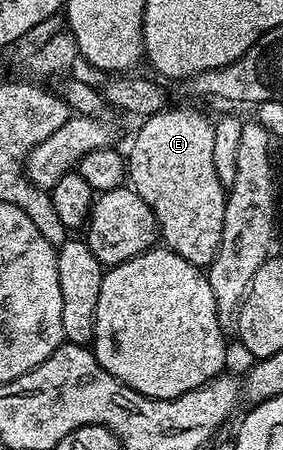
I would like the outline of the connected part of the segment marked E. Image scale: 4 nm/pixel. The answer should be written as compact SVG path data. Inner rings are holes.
M171 106L169 109L159 111L156 115L149 115L143 120L144 123L136 131L136 136L132 139L132 148L126 151L126 179L132 190L138 193L138 197L142 197L142 201L146 201L146 205L150 205L150 209L156 218L156 226L158 228L159 238L162 240L163 246L167 250L178 253L178 257L182 257L186 261L190 261L190 265L206 269L214 261L214 257L218 253L218 245L222 239L222 217L226 217L226 201L228 196L226 189L222 185L222 181L218 181L218 173L214 170L214 123L210 118L199 115L196 111L191 111L188 107Z

